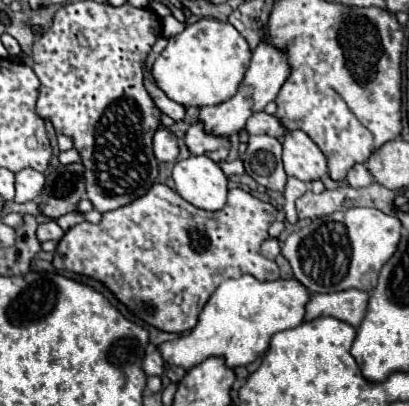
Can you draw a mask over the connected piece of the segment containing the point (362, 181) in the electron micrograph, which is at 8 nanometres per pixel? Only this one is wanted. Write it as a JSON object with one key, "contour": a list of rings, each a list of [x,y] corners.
{"contour":[[[361,163],[361,165],[355,165],[355,167],[349,171],[347,183],[349,183],[351,187],[367,187],[367,185],[373,183],[373,175],[371,175],[371,171],[367,169],[367,165]]]}

